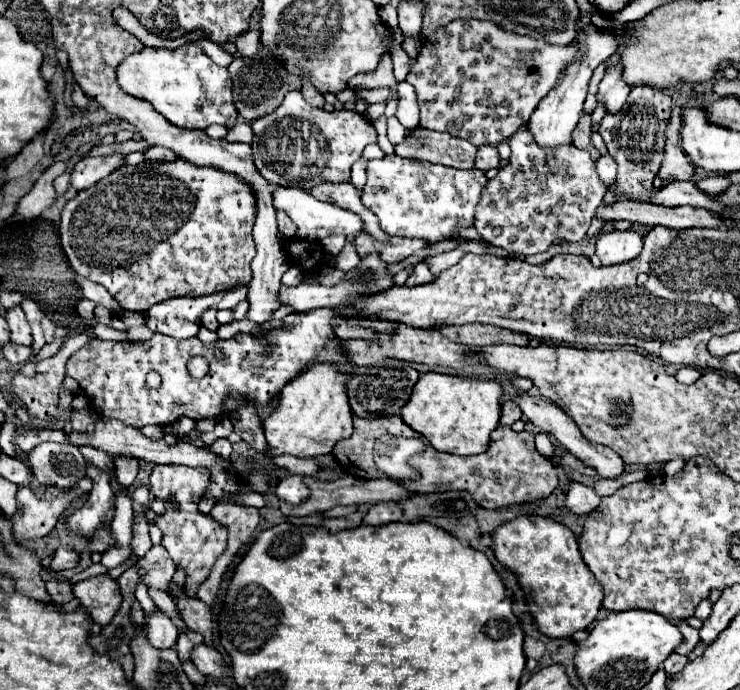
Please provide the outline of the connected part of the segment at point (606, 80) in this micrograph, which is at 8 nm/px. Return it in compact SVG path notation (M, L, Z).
M620 64L608 66L608 70L606 70L606 74L604 74L602 82L600 82L598 94L604 96L606 110L610 114L614 114L614 112L618 112L622 108L622 104L626 102L630 90L632 90L632 86L624 84L624 78L620 76Z

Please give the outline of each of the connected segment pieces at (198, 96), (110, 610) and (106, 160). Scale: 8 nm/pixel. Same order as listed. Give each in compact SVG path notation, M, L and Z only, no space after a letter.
M184 44L174 50L142 48L118 64L116 78L126 94L150 102L156 112L178 128L204 130L210 124L232 128L238 120L238 112L232 104L232 80L228 70L216 66L196 44Z
M108 574L82 580L72 586L76 598L88 610L92 620L100 626L110 624L116 610L122 604L122 594L118 582L114 582Z
M112 154L112 156L88 156L84 160L80 160L70 176L70 182L76 190L84 190L90 188L92 184L100 182L102 178L106 178L108 174L112 174L114 170L118 170L120 166L124 166L124 156L122 154Z

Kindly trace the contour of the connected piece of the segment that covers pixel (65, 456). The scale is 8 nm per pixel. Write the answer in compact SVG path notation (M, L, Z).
M38 444L28 452L26 464L38 484L56 486L58 490L66 490L86 476L86 460L70 444Z

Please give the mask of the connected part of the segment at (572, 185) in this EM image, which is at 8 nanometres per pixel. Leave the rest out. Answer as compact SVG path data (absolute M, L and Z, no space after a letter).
M528 128L516 132L508 144L512 150L508 166L500 168L498 174L488 180L484 196L480 196L480 204L476 204L474 228L480 238L516 256L545 252L556 238L580 242L608 190L598 178L596 162L586 150L574 144L544 152L544 148L532 140Z

